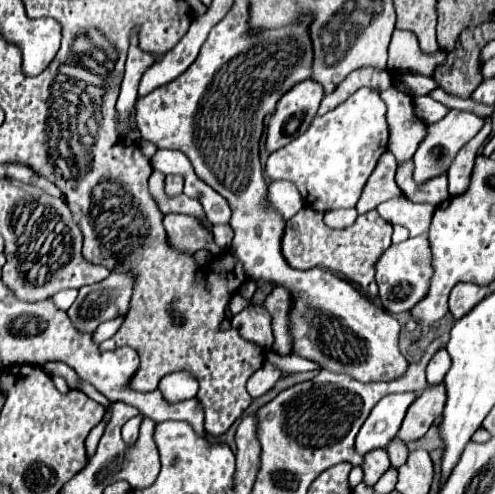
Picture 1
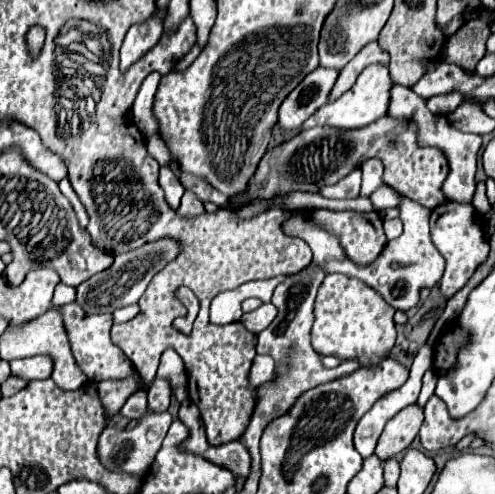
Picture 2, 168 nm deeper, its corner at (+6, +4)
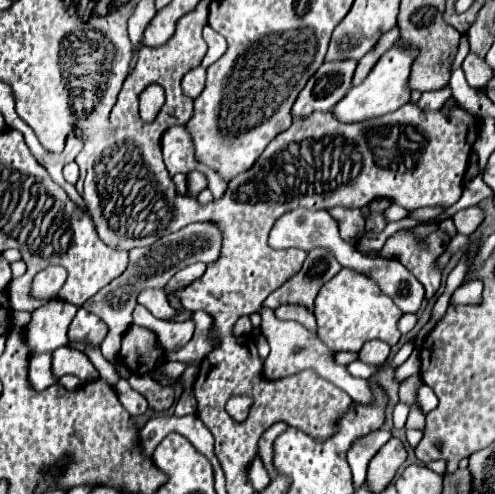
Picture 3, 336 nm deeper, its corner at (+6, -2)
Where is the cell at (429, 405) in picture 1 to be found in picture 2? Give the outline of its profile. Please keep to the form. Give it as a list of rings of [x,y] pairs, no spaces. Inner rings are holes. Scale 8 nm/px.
[[[410,405],[408,409],[400,411],[392,421],[388,421],[374,451],[378,459],[384,463],[396,457],[398,453],[402,453],[404,449],[408,449],[420,429],[422,419],[424,419],[424,411],[418,405]]]

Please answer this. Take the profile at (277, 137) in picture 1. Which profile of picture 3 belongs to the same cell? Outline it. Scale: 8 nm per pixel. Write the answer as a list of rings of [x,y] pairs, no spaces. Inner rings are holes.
[[[356,61],[322,63],[316,75],[310,77],[306,87],[300,91],[292,107],[292,115],[308,117],[314,111],[330,111],[350,89],[354,69]]]

